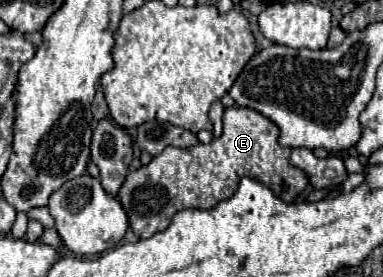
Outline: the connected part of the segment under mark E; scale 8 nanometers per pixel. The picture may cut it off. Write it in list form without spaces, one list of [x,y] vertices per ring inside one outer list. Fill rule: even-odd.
[[[241,106],[227,108],[223,114],[223,134],[219,138],[189,148],[167,146],[147,166],[127,176],[117,196],[129,216],[131,230],[139,238],[149,238],[165,230],[179,210],[213,208],[237,192],[243,176],[267,184],[283,202],[293,202],[307,188],[309,180],[303,170],[289,164],[291,148],[279,146],[277,138],[279,128],[263,114]]]

